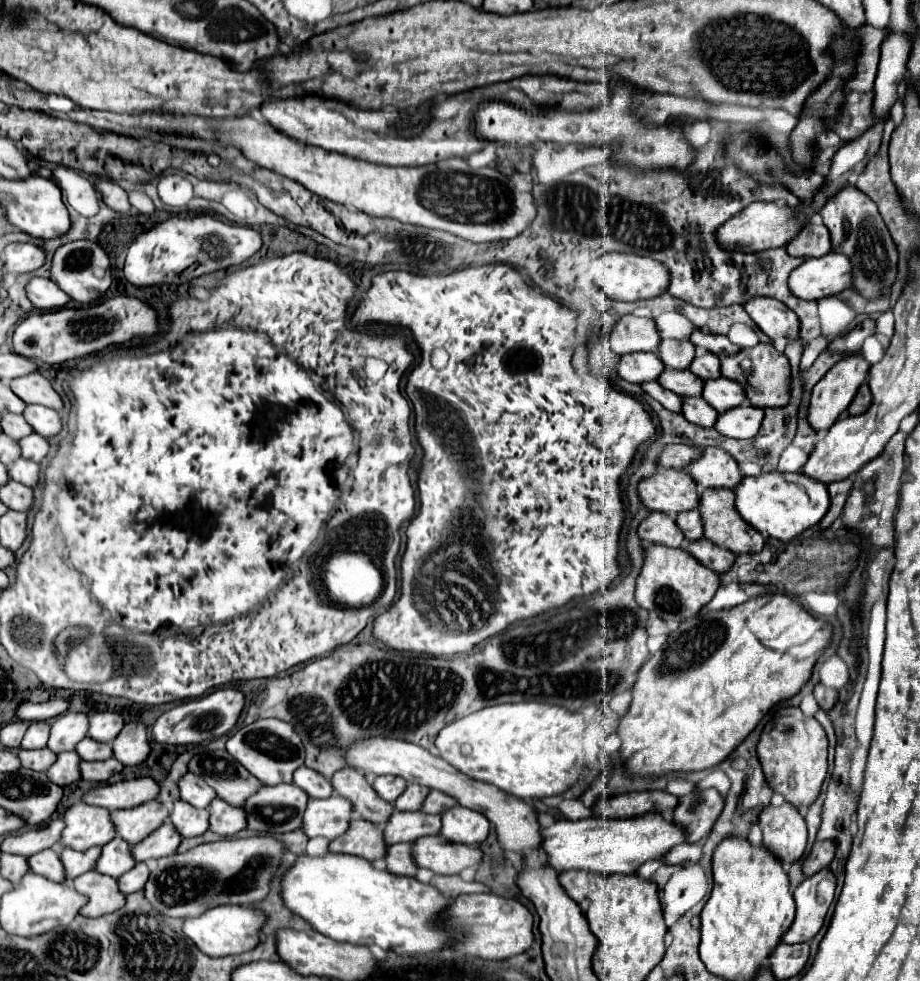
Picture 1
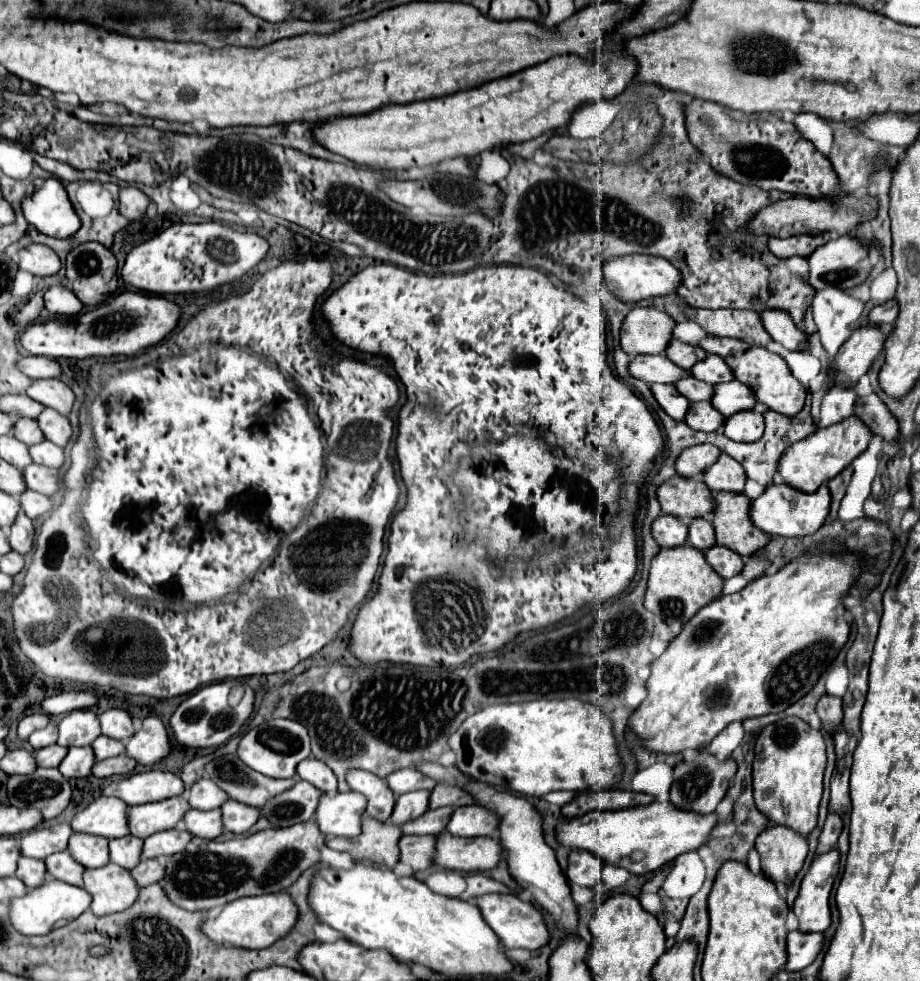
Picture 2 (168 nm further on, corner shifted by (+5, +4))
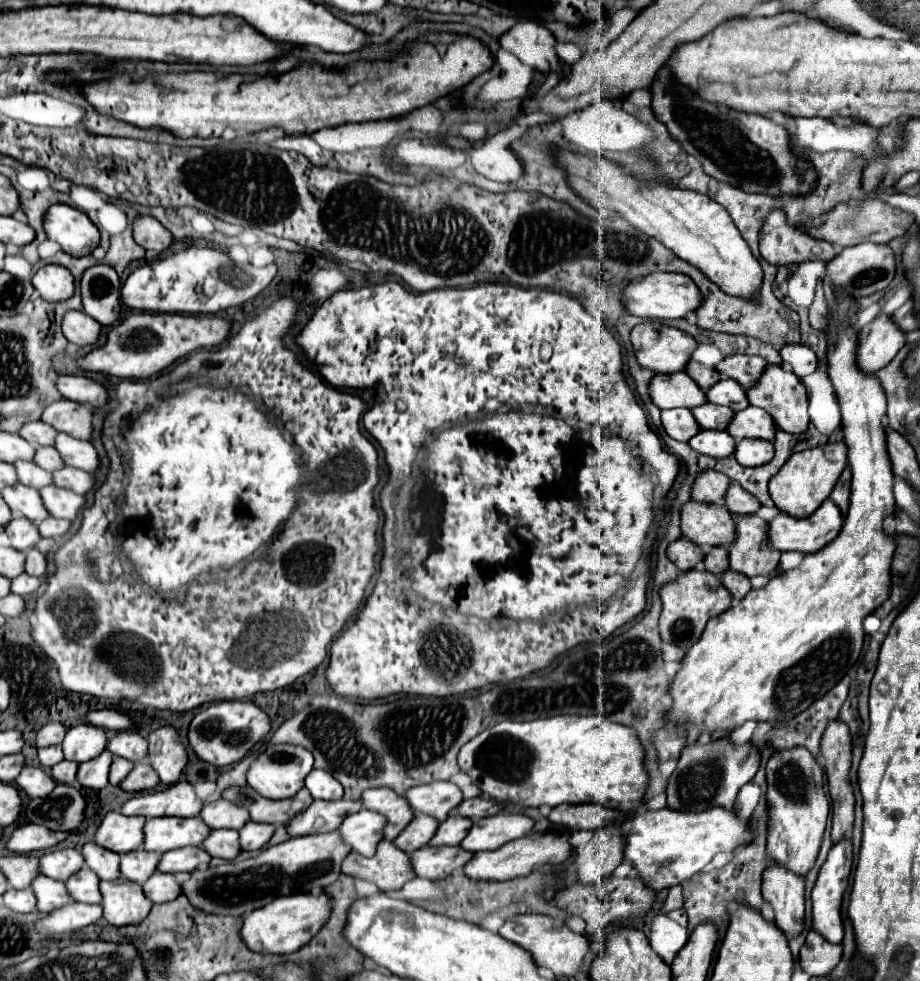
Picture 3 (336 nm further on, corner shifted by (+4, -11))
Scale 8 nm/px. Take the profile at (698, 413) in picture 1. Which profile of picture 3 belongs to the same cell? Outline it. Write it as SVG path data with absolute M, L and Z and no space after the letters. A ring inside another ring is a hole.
M700 431L696 437L692 437L690 447L702 455L714 457L714 459L724 459L734 453L736 441L734 437L728 435L728 431Z

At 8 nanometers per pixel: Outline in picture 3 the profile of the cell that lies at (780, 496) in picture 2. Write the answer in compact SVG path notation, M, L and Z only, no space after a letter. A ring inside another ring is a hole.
M826 499L810 517L806 519L794 519L786 513L778 513L778 517L774 521L770 521L770 543L778 549L778 551L802 551L802 553L816 553L822 547L826 547L830 541L836 539L836 535L842 529L842 513L838 511L836 503L832 499Z

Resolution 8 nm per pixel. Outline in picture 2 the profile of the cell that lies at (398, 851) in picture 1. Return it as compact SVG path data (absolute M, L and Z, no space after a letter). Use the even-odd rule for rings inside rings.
M401 836L399 860L413 868L413 872L423 872L431 866L431 856L435 850L435 836Z

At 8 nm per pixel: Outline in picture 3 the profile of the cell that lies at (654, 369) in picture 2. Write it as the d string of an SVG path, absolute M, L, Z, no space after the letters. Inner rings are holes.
M686 371L656 375L650 383L650 397L660 409L694 409L708 401L706 393L690 379L690 375L686 375Z

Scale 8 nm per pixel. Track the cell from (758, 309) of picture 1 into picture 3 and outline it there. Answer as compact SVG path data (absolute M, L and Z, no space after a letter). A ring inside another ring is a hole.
M786 345L786 347L782 347L780 349L780 355L782 355L782 359L784 359L784 363L788 363L790 365L790 369L802 379L802 377L806 377L806 375L810 375L810 373L814 373L816 371L816 367L818 367L818 357L816 357L816 353L810 349L810 347L806 347L806 345Z

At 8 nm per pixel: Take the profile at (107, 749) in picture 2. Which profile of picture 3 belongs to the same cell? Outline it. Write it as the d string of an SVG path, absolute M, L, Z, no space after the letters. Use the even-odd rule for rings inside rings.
M114 757L114 763L110 767L110 783L112 785L118 785L122 783L122 779L134 769L134 763L130 763L128 759L122 759L122 757Z

